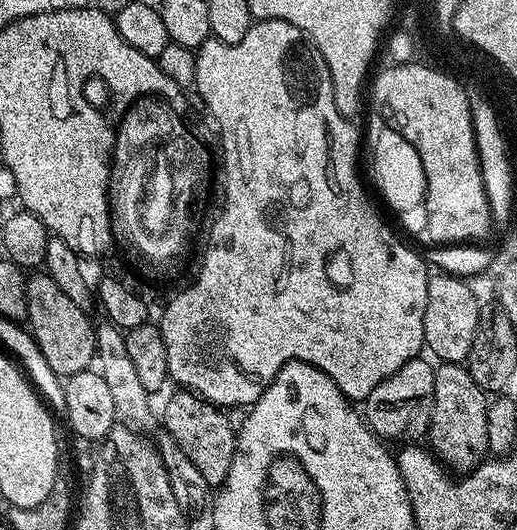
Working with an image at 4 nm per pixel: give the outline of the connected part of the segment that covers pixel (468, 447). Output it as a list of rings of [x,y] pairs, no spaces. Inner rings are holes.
[[[445,362],[435,366],[433,416],[425,438],[429,443],[431,453],[448,470],[470,472],[488,457],[491,449],[489,428],[485,424],[488,401],[488,391],[481,389],[477,380],[469,376],[466,365]]]

